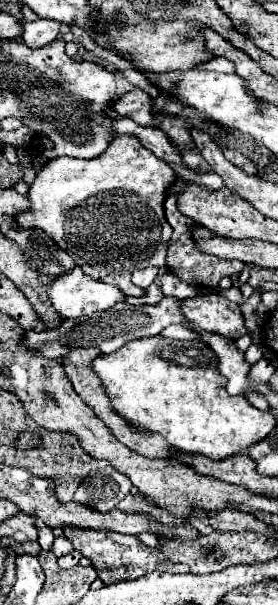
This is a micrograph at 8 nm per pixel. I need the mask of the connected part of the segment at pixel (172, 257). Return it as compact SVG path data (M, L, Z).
M169 196L165 200L165 216L167 222L173 228L173 236L169 240L169 248L167 248L167 268L169 272L173 272L177 278L181 278L183 282L197 286L197 288L213 288L219 284L221 278L231 276L231 274L239 274L243 270L243 264L239 264L239 260L231 262L231 260L223 260L211 254L203 254L195 248L195 242L191 240L191 228L195 226L191 220L187 220L187 216L183 218L183 214L177 210L177 200L175 196Z

